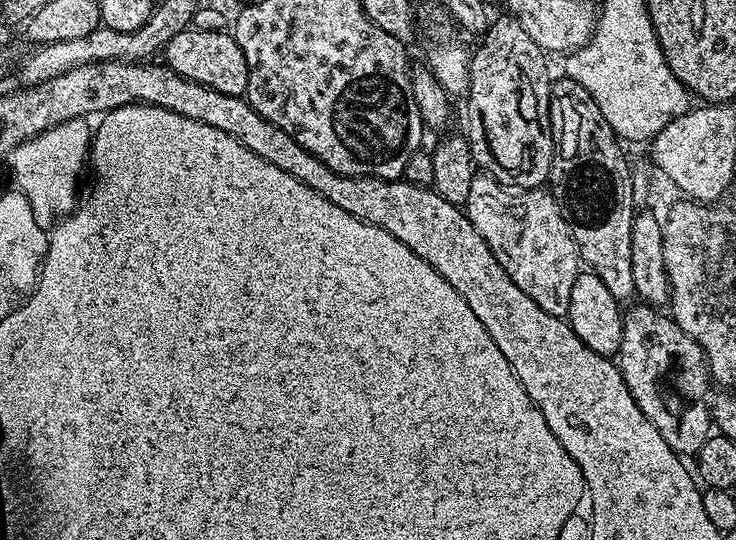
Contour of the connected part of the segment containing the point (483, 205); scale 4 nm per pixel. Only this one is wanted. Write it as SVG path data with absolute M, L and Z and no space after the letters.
M480 172L470 186L464 209L510 280L546 313L560 319L567 317L571 289L582 270L582 261L569 224L562 218L551 191L544 188L512 191Z

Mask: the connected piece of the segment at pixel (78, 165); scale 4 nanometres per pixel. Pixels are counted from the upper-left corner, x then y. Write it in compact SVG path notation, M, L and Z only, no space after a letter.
M85 117L68 119L56 127L48 128L29 137L13 149L8 159L14 168L15 187L26 194L34 213L34 222L45 230L69 215L78 204L78 184L86 170L90 153L92 126Z

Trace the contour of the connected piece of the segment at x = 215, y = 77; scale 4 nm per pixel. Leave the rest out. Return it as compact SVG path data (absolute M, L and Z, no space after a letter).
M185 30L174 34L162 50L162 60L187 80L198 82L210 90L218 90L227 96L244 96L248 90L248 67L246 58L238 46L235 36L227 31L198 32Z

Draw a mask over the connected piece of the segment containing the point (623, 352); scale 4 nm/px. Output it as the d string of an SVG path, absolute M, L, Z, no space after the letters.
M633 303L623 313L623 317L624 329L618 353L618 367L622 378L634 402L638 402L638 410L642 410L642 414L656 427L658 434L662 434L662 438L666 438L669 446L681 457L691 457L707 442L714 428L708 396L710 375L703 348L675 323L667 311L653 308L651 304Z

